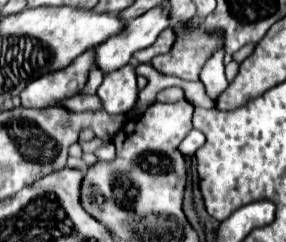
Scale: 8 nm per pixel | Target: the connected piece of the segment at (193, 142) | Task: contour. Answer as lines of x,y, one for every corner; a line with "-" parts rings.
192,130
192,132
184,138
184,142
180,144
180,152
182,152
184,156
194,156
194,152
204,146
204,142
206,142
206,136
204,136
202,132
198,132
198,130

